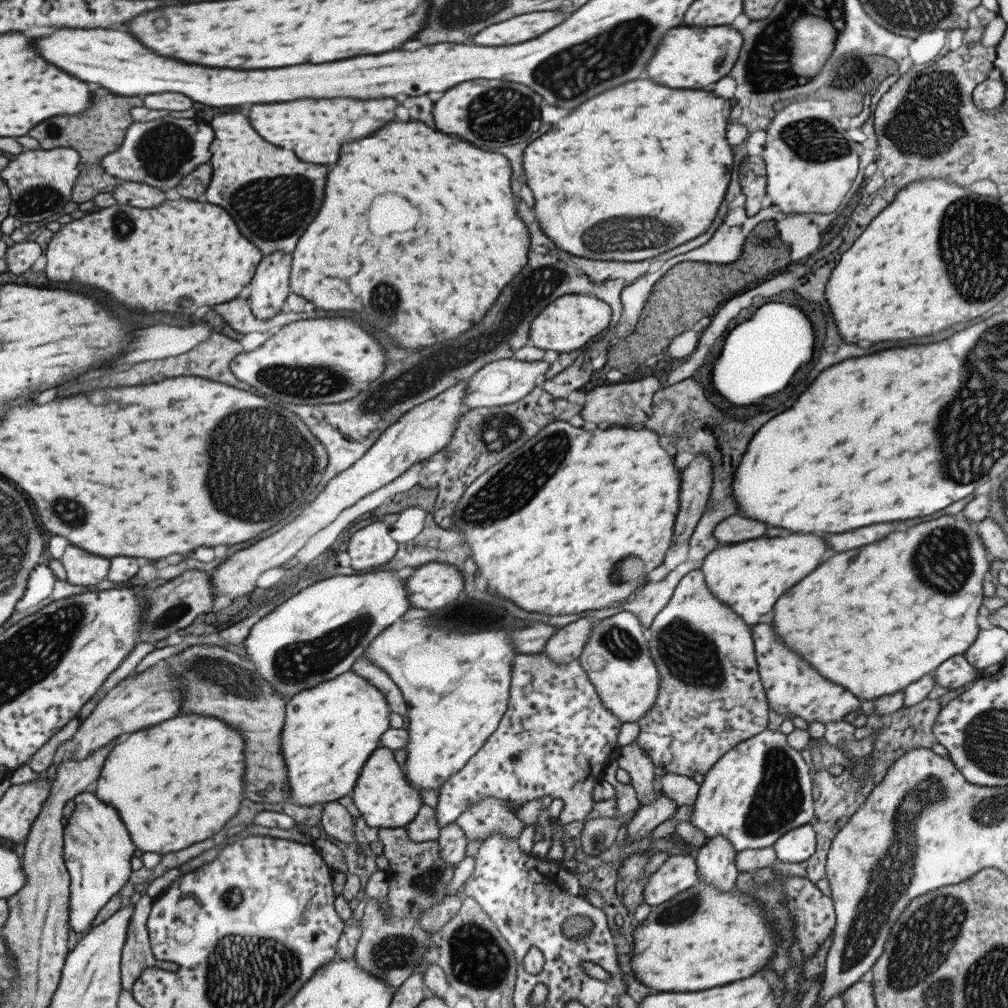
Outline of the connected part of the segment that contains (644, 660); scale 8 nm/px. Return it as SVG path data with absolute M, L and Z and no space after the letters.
M617 611L607 618L596 620L592 624L586 643L576 658L579 661L579 667L587 675L589 683L593 685L601 705L613 716L616 716L619 723L639 722L640 716L651 710L651 706L655 706L657 692L659 692L659 673L649 656L648 642L641 635L642 629L643 627L635 615L627 611Z

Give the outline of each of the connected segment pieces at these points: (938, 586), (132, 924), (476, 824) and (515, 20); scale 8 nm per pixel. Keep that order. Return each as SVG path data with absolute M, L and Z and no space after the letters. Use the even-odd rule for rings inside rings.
M959 514L939 516L915 524L905 532L891 532L885 540L861 546L855 550L855 558L851 558L851 550L833 554L821 568L817 566L807 578L775 600L771 626L777 638L799 654L801 660L809 662L825 680L843 686L859 700L874 701L902 691L932 673L947 658L962 655L971 646L979 630L975 617L982 604L981 582L988 574L989 561L974 524ZM925 590L931 606L925 606Z
M140 892L140 897L132 908L132 913L127 925L127 934L121 951L120 958L120 981L123 990L132 987L132 982L139 973L154 963L149 946L149 935L145 928L150 906L153 898Z
M481 797L481 800L461 814L454 823L464 832L466 840L485 840L490 834L498 832L504 838L518 838L524 828L509 809L520 808L519 804L503 802L497 798Z
M558 10L531 11L491 23L471 38L477 46L509 46L525 42L547 32L564 21L567 13Z

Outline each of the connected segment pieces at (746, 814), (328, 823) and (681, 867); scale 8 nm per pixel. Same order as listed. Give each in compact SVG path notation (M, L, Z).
M763 730L724 752L704 774L703 781L698 786L697 798L692 805L690 823L697 830L701 830L706 841L714 836L722 836L735 851L767 848L772 846L779 835L812 819L812 779L799 751L787 745L787 736L779 730Z
M336 801L322 805L320 824L324 832L341 842L354 840L354 821L347 810Z
M690 855L668 857L651 873L642 886L642 902L650 907L661 904L699 882L696 866Z

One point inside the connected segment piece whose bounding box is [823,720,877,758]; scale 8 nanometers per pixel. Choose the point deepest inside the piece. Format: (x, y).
(839, 734)

